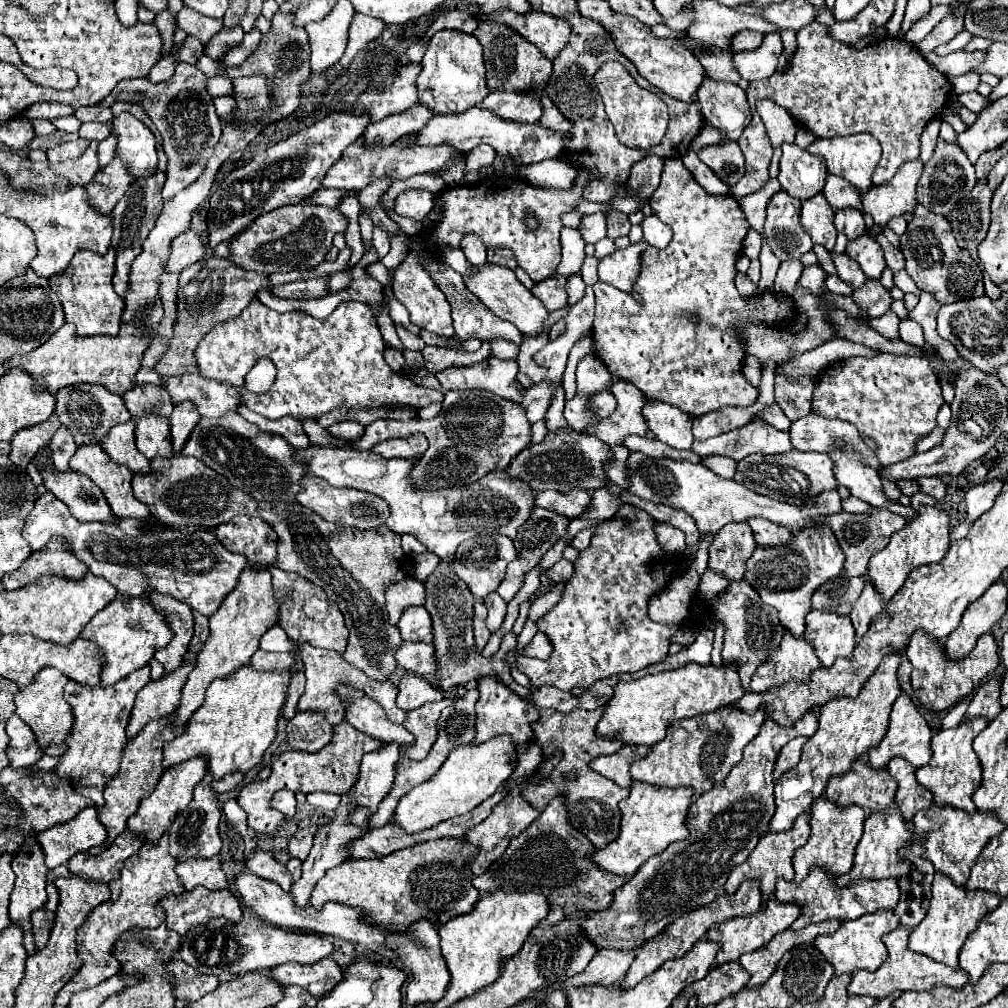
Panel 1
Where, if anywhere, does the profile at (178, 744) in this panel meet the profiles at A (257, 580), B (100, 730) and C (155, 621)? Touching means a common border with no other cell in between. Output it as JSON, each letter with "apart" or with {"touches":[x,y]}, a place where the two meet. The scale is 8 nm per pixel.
{"A":{"touches":[209,685]},"B":"apart","C":"apart"}

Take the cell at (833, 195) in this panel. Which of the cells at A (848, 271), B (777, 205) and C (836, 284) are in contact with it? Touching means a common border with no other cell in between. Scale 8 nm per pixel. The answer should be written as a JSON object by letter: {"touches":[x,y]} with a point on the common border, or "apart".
{"A":"apart","B":"apart","C":"apart"}

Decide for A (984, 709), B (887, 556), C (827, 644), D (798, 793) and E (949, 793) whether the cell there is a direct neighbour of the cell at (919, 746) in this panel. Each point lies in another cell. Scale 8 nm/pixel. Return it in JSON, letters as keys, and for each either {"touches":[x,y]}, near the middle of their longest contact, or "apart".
{"A":"apart","B":"apart","C":"apart","D":{"touches":[888,725]},"E":{"touches":[931,753]}}

